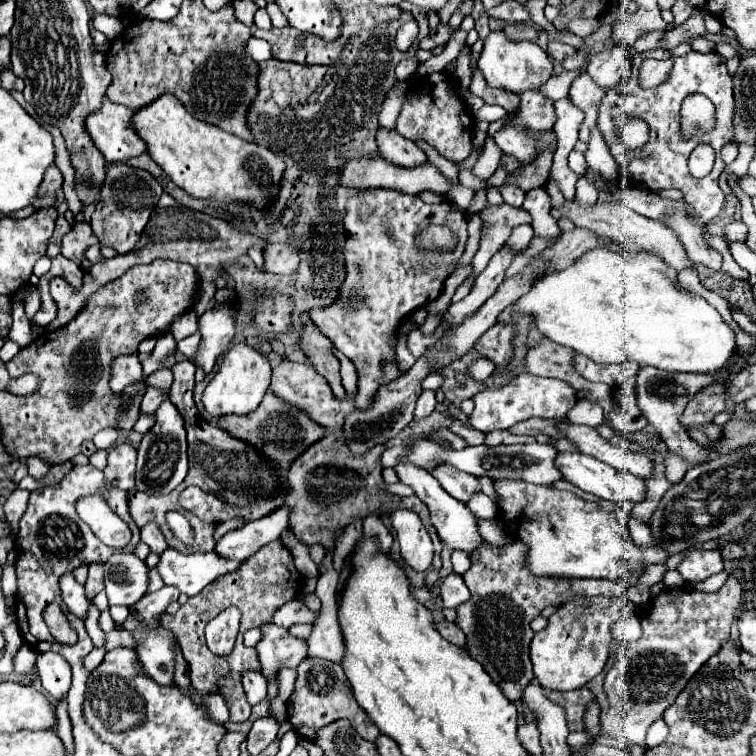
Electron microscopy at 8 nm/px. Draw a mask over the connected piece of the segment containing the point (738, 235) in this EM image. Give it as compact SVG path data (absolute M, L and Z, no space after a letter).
M736 220L736 222L732 222L732 224L728 224L724 228L724 236L730 242L744 242L746 234L748 234L748 228L746 228L746 224L742 220Z

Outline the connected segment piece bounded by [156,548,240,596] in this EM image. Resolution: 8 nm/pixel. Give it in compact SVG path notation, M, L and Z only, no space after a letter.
M166 548L160 554L156 566L164 584L176 586L186 596L196 596L206 584L214 582L218 576L236 570L240 562L226 560L214 552L208 554L182 554L174 548Z

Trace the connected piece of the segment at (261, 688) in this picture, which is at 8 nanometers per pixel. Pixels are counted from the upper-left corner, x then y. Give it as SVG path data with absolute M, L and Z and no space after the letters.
M258 670L242 672L242 686L244 686L246 700L250 706L254 706L266 698L266 678Z

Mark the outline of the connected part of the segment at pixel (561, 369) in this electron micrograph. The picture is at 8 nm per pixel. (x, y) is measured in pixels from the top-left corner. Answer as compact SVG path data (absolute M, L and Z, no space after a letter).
M542 338L534 348L528 350L528 354L524 358L524 368L528 370L528 374L568 380L576 391L589 390L596 400L601 398L612 400L612 387L580 378L572 366L574 354L572 349L552 342L548 338Z

